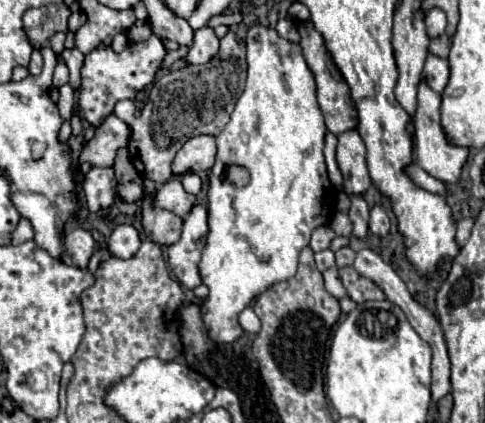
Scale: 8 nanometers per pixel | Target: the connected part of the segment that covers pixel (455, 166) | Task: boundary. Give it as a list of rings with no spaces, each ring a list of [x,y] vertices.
[[[422,79],[418,85],[418,107],[414,113],[414,137],[416,137],[416,163],[428,171],[432,177],[442,179],[446,183],[456,183],[462,171],[464,161],[468,159],[468,149],[450,143],[450,139],[446,137],[442,125],[440,125],[440,107],[442,107],[442,99],[436,91],[432,91],[428,87],[428,83]]]

